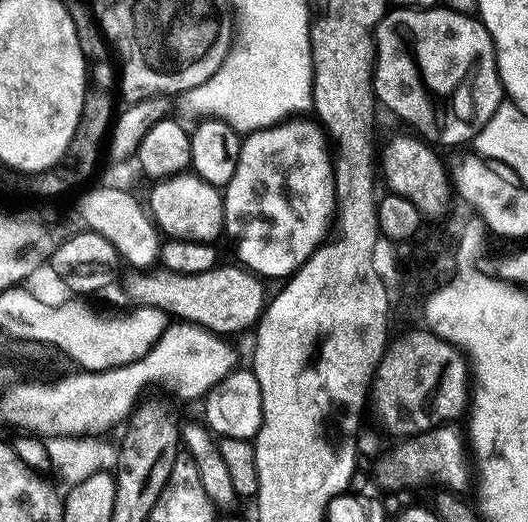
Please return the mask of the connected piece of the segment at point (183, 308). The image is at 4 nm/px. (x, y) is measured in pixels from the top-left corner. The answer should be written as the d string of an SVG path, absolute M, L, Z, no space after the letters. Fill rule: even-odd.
M220 263L209 271L201 271L197 275L184 273L169 273L166 271L131 271L127 277L127 293L132 297L136 306L148 305L157 307L162 313L170 315L179 321L190 321L192 325L199 325L202 329L209 329L212 333L232 335L242 329L249 330L259 321L263 314L265 303L245 301L241 297L265 297L265 285L256 274L238 264L226 265ZM225 281L241 283L251 281L251 289L225 289Z

